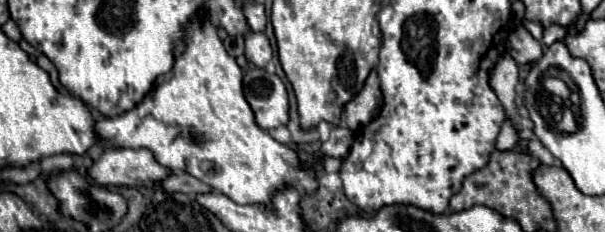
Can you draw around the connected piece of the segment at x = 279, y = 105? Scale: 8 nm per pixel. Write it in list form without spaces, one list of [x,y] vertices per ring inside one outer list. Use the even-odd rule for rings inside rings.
[[[247,69],[243,75],[245,99],[255,113],[255,121],[261,129],[275,129],[289,121],[289,101],[285,83],[277,75],[269,75],[263,69]]]

